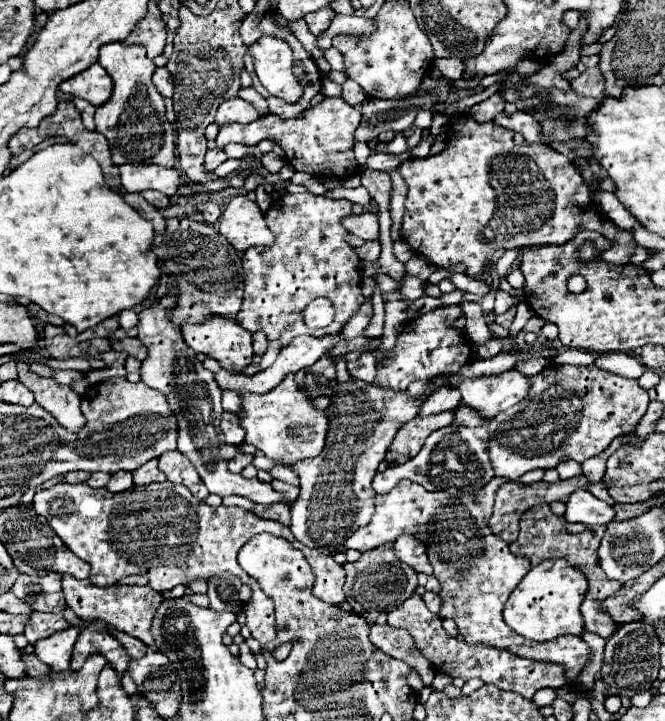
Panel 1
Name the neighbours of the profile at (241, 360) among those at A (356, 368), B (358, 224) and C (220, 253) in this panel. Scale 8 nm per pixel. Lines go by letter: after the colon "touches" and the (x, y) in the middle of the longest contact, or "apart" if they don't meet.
A: apart
B: apart
C: touches (207, 316)

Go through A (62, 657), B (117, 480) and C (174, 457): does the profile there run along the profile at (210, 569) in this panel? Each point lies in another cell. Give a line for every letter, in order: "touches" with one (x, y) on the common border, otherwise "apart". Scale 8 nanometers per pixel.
A: apart
B: touches (118, 492)
C: touches (189, 491)

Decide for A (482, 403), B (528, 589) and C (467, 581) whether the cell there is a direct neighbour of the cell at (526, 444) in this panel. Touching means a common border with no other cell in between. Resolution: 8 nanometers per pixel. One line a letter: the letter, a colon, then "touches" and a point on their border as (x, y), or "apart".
A: touches (506, 409)
B: apart
C: touches (500, 476)

